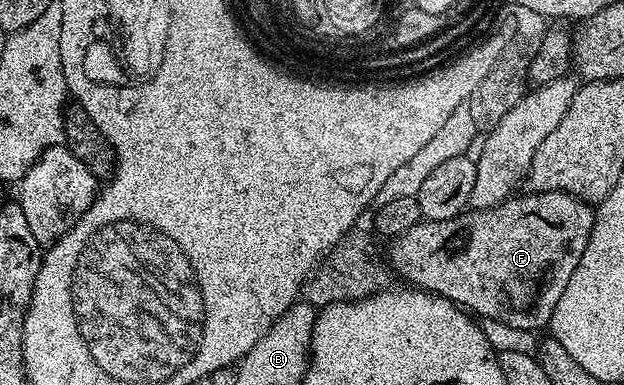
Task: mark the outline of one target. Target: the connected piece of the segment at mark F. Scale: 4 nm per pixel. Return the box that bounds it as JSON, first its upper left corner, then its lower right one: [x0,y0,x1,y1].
[389,190,596,330]

